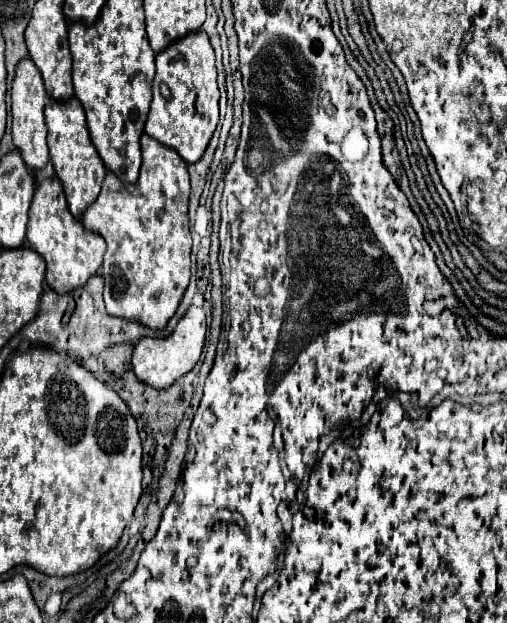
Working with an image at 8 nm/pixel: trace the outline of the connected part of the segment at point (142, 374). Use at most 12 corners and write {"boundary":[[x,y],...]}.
{"boundary":[[191,305],[169,337],[143,337],[137,379],[167,389],[197,365],[207,337]]}

